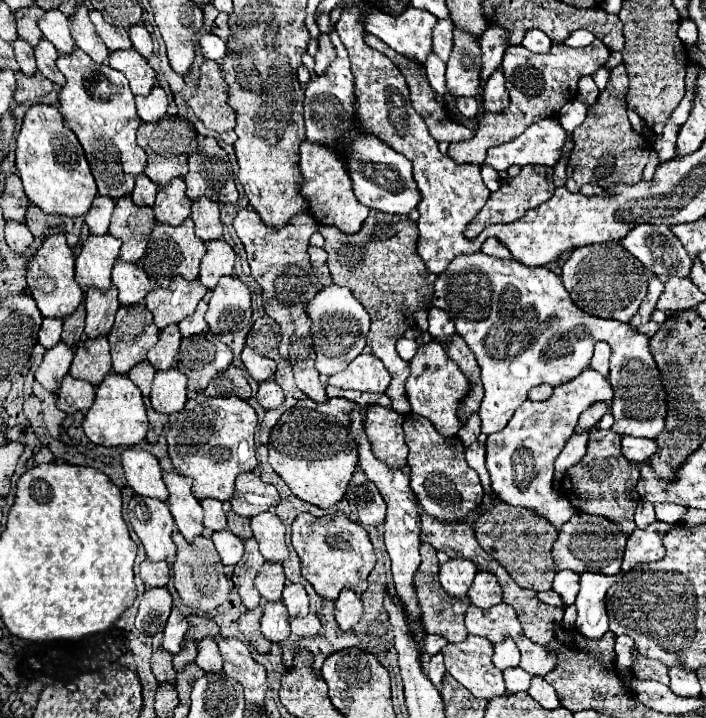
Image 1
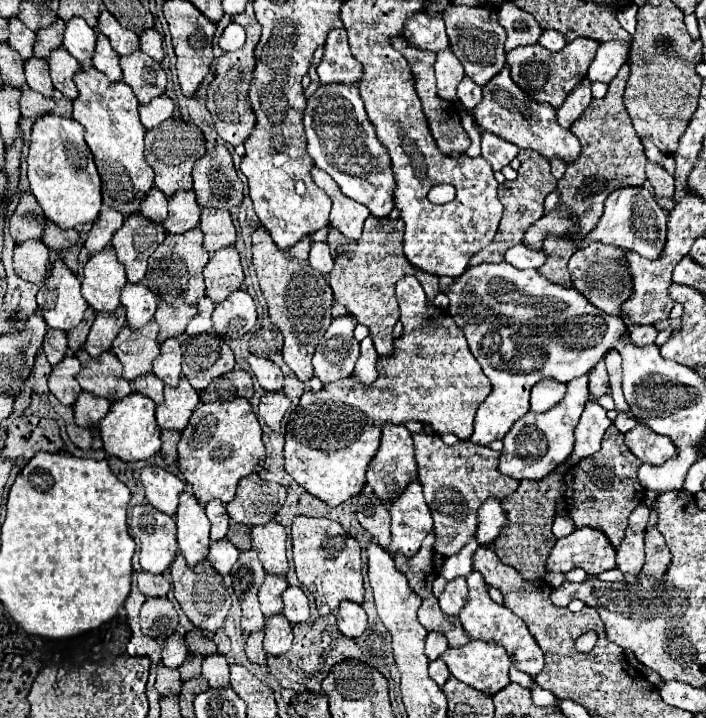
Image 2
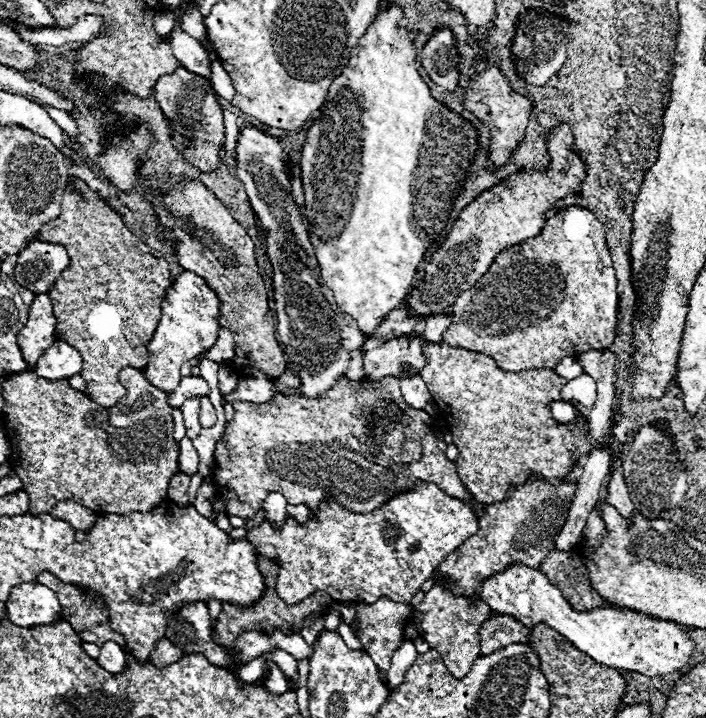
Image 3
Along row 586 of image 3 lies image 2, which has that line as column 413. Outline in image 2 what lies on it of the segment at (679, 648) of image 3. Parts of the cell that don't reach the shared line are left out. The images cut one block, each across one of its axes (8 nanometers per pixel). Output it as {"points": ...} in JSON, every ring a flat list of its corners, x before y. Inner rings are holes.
{"points":[[414,480,408,488,388,504,392,516,392,542,386,548,390,556,414,556,422,540,432,532,432,516,424,502,420,482]]}

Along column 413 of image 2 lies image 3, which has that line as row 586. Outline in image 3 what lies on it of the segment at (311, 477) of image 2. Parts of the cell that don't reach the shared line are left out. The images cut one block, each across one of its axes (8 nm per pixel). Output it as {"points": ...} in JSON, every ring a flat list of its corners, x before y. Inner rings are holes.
{"points":[[418,482,414,490,394,496,372,514,352,514,346,512,338,502,322,502,316,522,308,520,302,526,294,518,288,518,282,530,276,530,270,522,262,522,258,528,248,530,246,538,260,554,268,558,278,558,280,574,276,592,286,604,298,604,318,590,328,592,336,602,348,600,358,604,374,604,380,598,388,598,400,604,408,604,410,598,420,590,420,586,428,578,432,578,436,566,462,542,474,536,476,530,478,516,472,512,470,504,450,498,436,484]]}

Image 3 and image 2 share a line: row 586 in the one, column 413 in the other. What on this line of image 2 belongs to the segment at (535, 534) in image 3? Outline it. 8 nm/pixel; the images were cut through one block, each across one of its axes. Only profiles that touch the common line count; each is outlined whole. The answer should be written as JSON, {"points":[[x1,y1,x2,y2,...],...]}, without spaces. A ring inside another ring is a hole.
{"points":[[382,424,382,436,380,436,380,448,376,456,372,458,372,464,368,464,366,482,372,486,374,494,388,504,392,498,402,494,402,490,408,486,408,482,416,480,418,468,414,460,414,444,410,438,410,430,402,424]]}

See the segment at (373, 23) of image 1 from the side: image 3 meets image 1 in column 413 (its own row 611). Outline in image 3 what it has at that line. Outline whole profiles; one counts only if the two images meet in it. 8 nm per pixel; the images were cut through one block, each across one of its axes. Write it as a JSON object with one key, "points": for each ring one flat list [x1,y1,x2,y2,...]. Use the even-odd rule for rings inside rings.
{"points":[[24,582,12,588,6,612,16,626,52,624,60,620,60,602,48,586]]}

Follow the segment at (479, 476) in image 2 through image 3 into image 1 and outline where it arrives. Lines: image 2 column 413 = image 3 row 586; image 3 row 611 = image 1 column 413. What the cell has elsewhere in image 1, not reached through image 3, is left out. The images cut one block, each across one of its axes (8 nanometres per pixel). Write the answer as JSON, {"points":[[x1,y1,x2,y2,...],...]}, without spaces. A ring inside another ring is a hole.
{"points":[[416,414,406,416,404,432,406,432,406,444,410,448,408,452,408,466,412,470,410,486,416,492,424,512,444,524,452,524,460,522,472,510,476,510,482,504,484,490,480,486,478,474,468,466,464,458,466,446,460,444,456,436,450,438,440,436,432,426,432,422]]}

